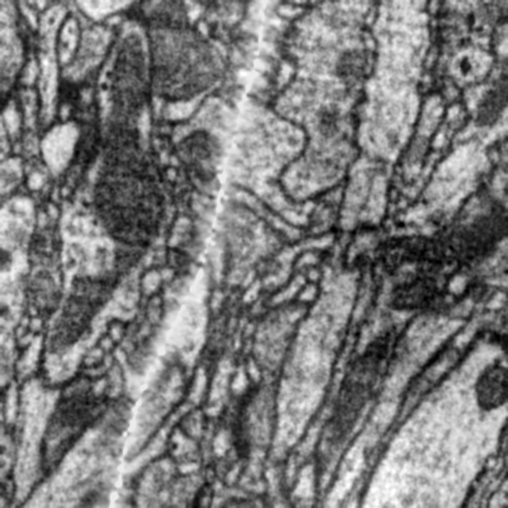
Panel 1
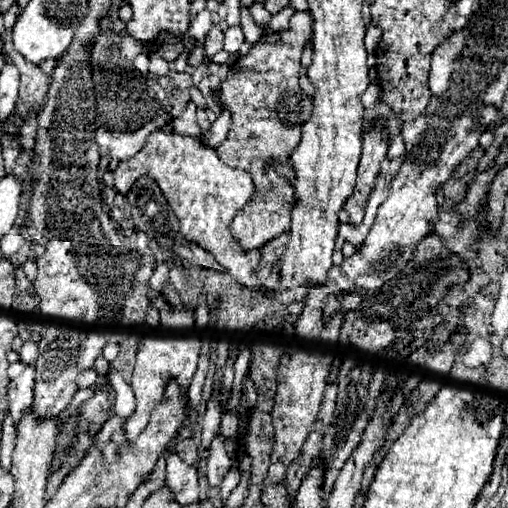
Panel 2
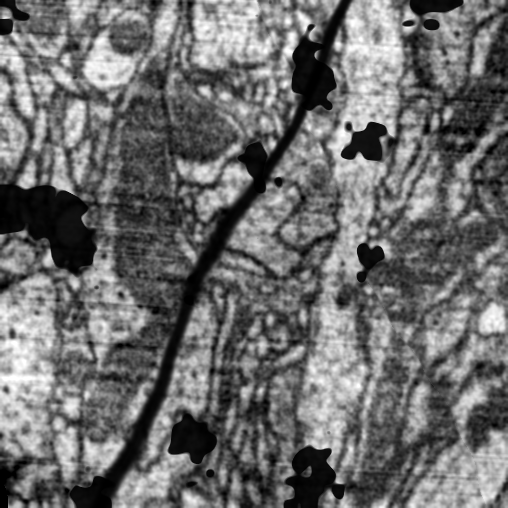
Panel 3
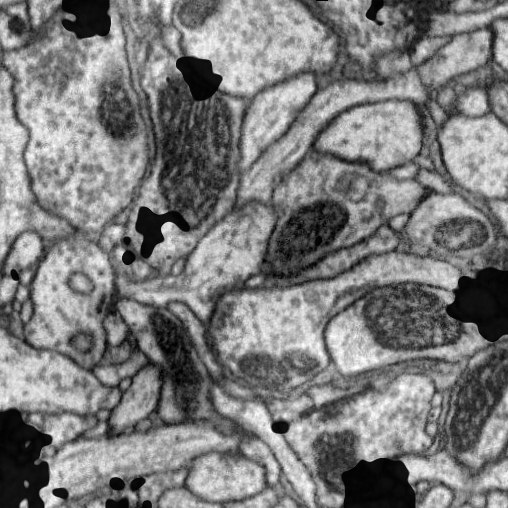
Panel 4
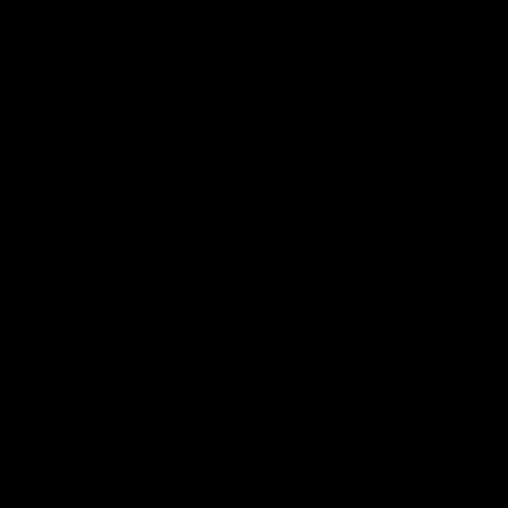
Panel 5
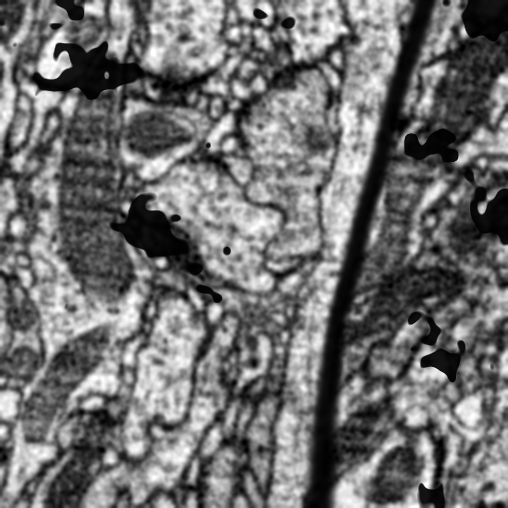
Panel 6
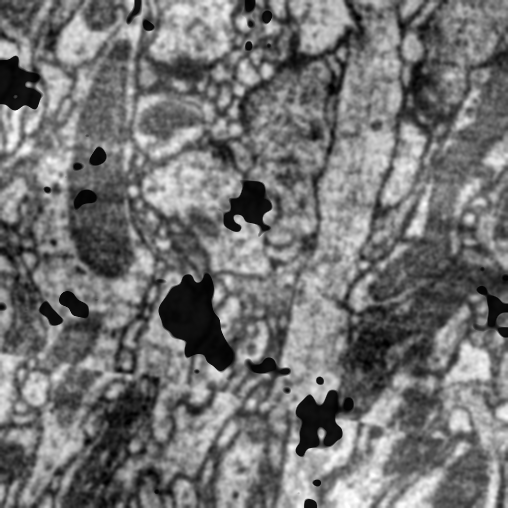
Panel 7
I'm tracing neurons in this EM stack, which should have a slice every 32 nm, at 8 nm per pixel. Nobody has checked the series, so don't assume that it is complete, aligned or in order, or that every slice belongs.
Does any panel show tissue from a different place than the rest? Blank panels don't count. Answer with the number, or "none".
4

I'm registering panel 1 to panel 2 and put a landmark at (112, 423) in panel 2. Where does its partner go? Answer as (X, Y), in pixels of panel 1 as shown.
(117, 403)

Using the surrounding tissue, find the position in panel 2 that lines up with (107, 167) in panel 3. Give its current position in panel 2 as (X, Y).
(35, 141)

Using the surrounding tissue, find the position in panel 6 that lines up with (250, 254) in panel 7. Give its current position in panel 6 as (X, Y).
(249, 269)

